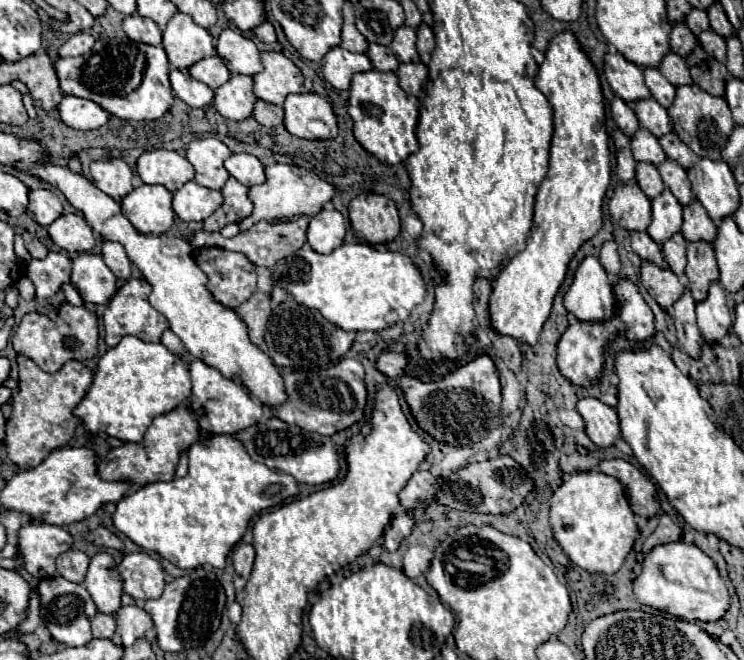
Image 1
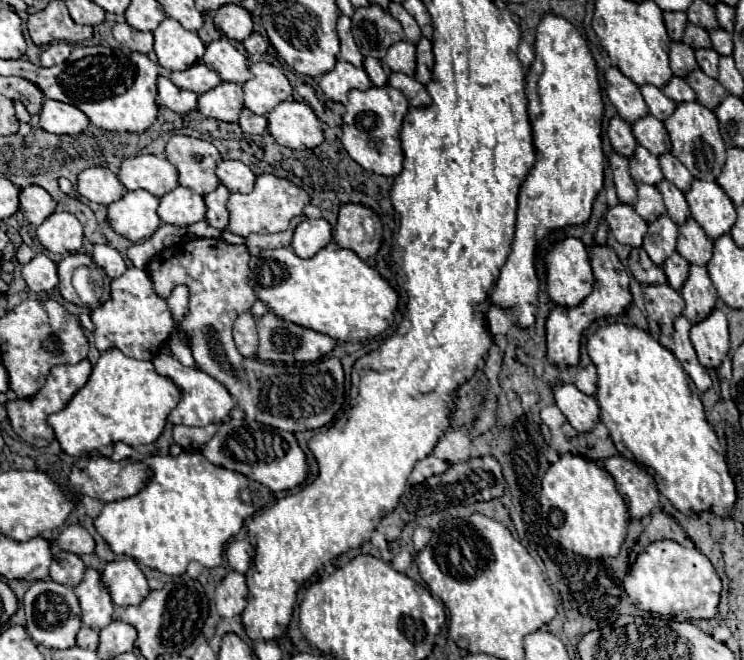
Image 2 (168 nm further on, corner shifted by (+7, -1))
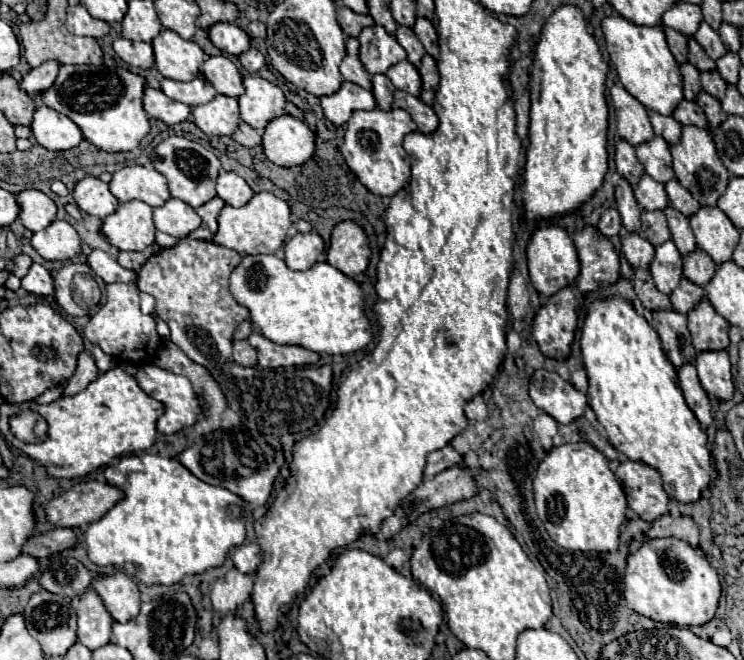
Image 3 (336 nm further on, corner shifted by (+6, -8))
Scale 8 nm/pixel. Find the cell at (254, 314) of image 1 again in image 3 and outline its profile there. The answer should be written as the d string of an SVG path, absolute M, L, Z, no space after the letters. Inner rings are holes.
M234 342L234 362L240 366L256 366L256 350L246 342Z

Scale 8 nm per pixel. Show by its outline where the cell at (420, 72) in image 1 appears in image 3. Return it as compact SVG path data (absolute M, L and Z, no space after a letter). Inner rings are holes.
M396 90L396 92L394 92L394 106L406 110L406 112L412 116L412 120L416 122L420 134L430 136L430 134L438 128L438 116L436 116L434 110L432 110L430 106L426 106L420 98L416 98L416 96L408 94L408 92Z

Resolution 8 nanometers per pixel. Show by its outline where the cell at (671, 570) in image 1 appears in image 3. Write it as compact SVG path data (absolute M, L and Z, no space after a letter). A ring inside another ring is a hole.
M654 538L646 540L636 552L628 554L626 574L624 574L624 598L628 606L654 622L676 624L676 626L700 626L714 618L720 600L720 580L716 570L708 564L704 554L698 554L686 540L680 538Z

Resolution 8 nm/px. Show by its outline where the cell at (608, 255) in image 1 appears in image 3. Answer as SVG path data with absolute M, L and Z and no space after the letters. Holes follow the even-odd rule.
M616 208L604 210L604 214L598 220L598 230L604 236L616 236L616 234L620 234L620 228L622 228L622 220L620 220L618 210Z

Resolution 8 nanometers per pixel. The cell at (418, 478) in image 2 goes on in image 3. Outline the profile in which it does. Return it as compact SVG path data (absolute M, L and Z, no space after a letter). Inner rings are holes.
M450 444L444 446L442 450L430 452L426 458L426 468L424 468L424 478L434 478L434 474L440 474L446 468L452 468L454 464L462 464L462 454L456 452Z

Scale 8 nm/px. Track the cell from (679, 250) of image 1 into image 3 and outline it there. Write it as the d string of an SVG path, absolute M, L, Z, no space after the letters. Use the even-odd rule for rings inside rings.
M682 278L678 290L674 290L674 294L670 296L674 310L680 314L688 314L692 308L698 306L702 298L704 298L704 288L692 284L688 278Z

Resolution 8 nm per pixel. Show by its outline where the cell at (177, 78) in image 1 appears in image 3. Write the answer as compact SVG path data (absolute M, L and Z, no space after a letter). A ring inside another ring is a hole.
M148 86L144 88L142 106L144 106L148 118L162 120L168 126L184 122L190 116L190 106L176 102L176 100L170 100L166 94L162 94L162 90L154 90Z

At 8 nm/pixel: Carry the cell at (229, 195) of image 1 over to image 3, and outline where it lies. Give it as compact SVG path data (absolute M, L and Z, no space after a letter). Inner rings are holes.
M216 196L216 198L212 198L210 202L206 202L204 206L200 206L196 212L198 212L198 216L202 218L202 224L206 226L206 228L210 228L212 232L216 232L216 228L218 228L218 214L220 214L220 210L222 210L222 206L224 206L224 202Z

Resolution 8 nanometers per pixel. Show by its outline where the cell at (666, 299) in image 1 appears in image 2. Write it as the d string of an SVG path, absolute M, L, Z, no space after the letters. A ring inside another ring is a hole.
M645 285L643 287L643 299L649 319L657 321L663 335L673 333L673 321L677 315L681 315L685 301L671 285Z

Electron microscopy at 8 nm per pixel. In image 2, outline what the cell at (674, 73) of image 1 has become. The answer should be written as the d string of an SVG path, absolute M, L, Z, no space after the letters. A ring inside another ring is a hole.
M673 75L669 79L669 83L665 83L661 87L665 91L665 95L669 95L669 99L673 99L675 103L681 103L681 101L695 101L695 95L693 95L693 89L687 85L685 79Z

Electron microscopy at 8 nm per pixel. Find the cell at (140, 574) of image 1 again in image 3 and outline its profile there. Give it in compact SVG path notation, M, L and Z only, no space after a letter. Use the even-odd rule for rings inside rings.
M122 572L110 576L98 576L92 588L102 598L108 614L116 622L128 622L138 616L140 610L140 590L132 578Z

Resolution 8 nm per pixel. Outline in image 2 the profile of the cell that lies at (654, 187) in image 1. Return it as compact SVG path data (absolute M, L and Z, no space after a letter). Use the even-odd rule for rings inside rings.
M639 183L637 185L637 201L635 201L635 211L647 221L651 223L653 219L657 219L657 215L665 213L665 205L663 205L663 197L657 191L655 185L647 185L647 183Z

